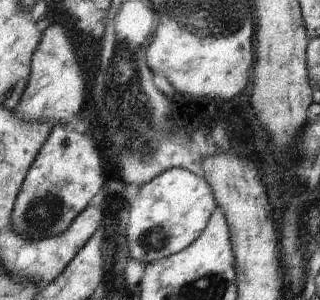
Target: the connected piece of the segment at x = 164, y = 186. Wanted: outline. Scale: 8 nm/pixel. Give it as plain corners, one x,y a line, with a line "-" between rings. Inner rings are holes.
178,168
168,169
150,183
142,185
128,203
130,210
124,231
126,253
144,265
170,257
194,243
217,208
212,189
206,180

